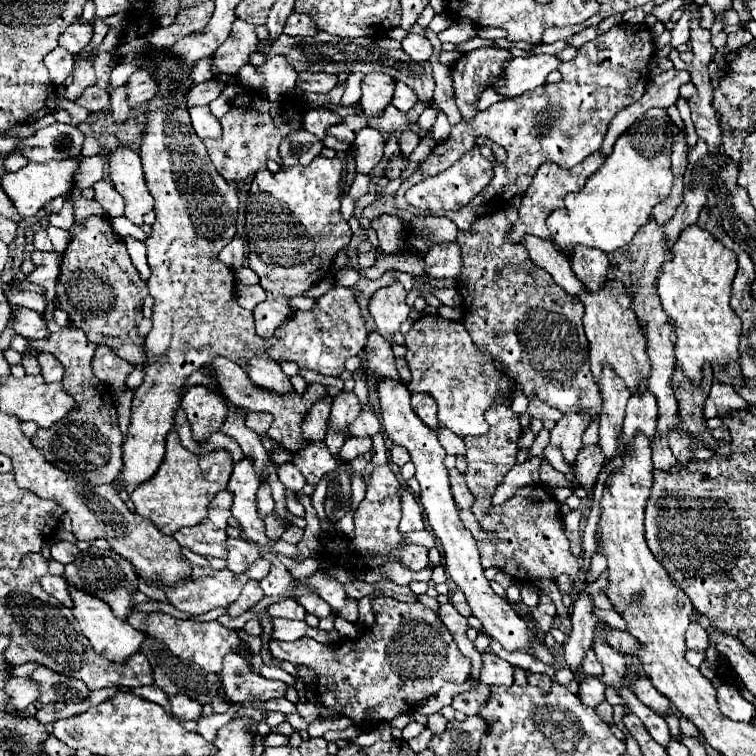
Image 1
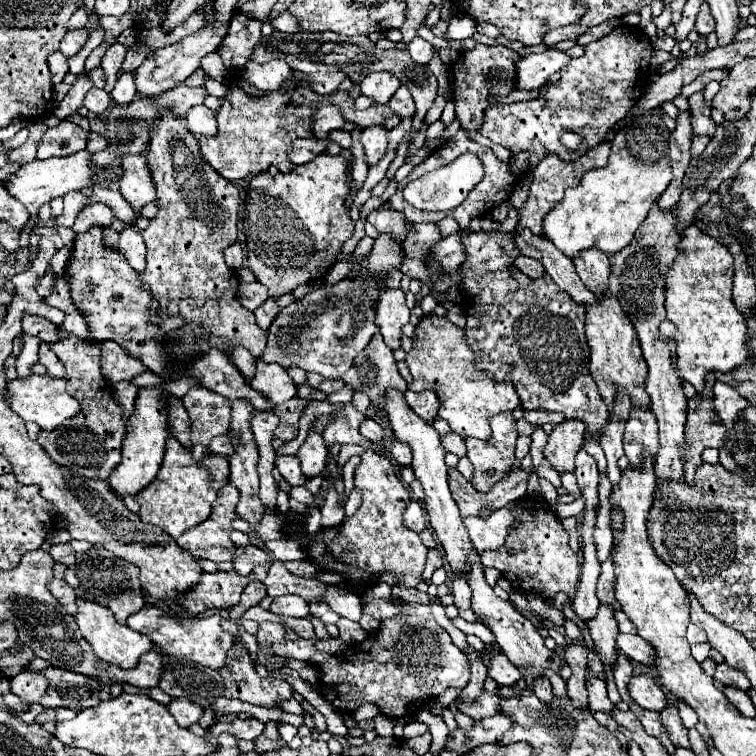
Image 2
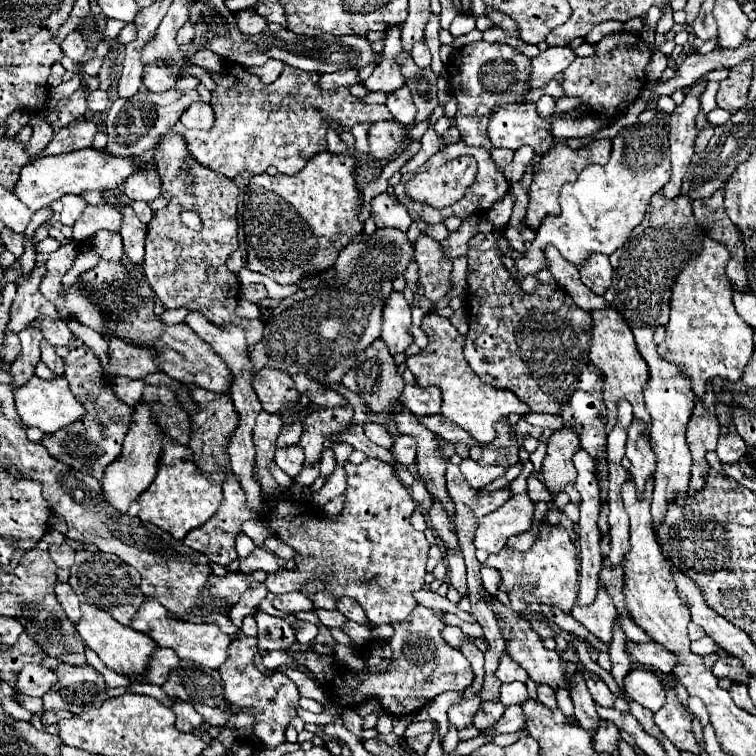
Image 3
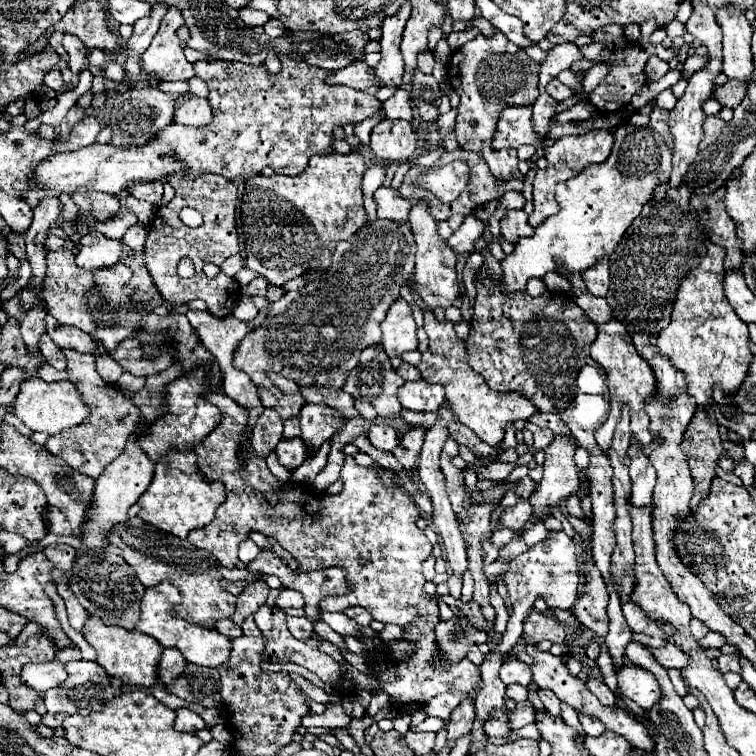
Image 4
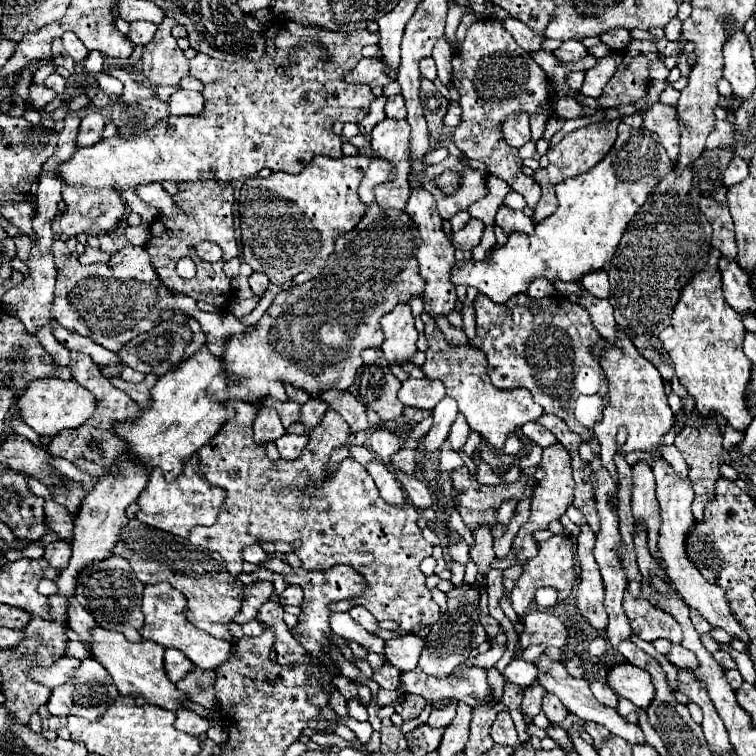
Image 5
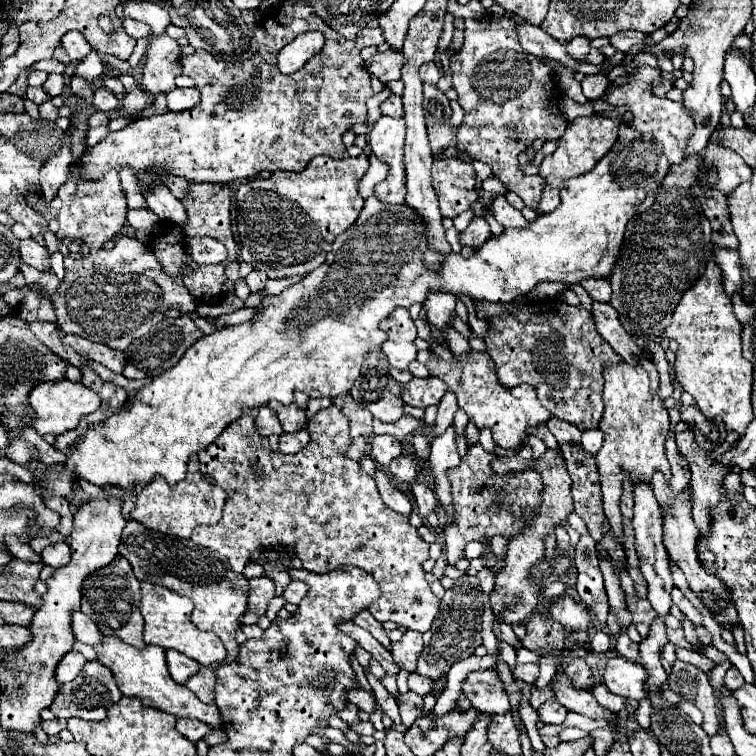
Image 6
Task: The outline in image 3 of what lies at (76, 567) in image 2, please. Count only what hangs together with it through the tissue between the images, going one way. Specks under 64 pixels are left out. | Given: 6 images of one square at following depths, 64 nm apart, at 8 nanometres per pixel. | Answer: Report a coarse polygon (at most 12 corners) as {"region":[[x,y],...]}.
{"region":[[76,552],[68,584],[130,626],[140,576],[118,556]]}

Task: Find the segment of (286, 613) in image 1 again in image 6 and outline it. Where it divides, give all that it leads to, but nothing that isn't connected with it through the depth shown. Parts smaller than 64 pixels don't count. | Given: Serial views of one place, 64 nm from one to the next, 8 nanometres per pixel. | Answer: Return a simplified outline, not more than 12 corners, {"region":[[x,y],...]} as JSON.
{"region":[[292,580],[284,590],[286,602],[300,604],[308,594],[304,580]]}

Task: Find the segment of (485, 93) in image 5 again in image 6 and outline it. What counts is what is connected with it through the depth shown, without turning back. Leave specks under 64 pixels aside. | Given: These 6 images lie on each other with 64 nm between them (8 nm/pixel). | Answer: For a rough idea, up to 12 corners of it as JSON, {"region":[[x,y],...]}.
{"region":[[464,20],[450,56],[458,148],[532,210],[546,180],[518,154],[566,118],[516,20]]}

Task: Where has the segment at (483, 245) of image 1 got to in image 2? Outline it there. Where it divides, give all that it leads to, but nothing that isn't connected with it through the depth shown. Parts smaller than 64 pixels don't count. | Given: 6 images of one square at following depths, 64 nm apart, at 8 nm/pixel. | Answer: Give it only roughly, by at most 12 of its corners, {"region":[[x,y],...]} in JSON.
{"region":[[504,232],[462,236],[466,342],[524,410],[602,436],[586,308],[518,286]]}

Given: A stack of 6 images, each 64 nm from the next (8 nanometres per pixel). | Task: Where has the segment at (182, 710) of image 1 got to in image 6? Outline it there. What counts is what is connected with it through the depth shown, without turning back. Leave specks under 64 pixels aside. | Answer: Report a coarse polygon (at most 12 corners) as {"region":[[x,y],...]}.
{"region":[[178,720],[176,730],[190,742],[208,734],[208,724]]}

